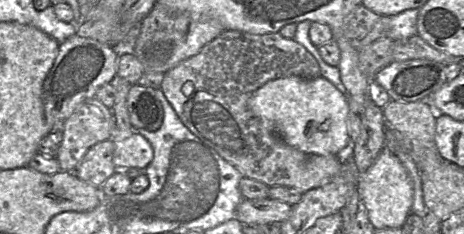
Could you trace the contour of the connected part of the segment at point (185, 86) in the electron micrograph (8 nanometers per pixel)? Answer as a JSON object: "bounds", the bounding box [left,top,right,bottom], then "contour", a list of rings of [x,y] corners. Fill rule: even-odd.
{"bounds":[161,30,344,193],"contour":[[[225,30],[196,55],[164,73],[161,89],[181,122],[193,135],[237,168],[243,177],[260,181],[269,187],[285,186],[305,193],[334,178],[344,161],[337,155],[308,154],[288,145],[280,136],[267,129],[261,119],[251,111],[249,99],[256,90],[269,81],[287,77],[321,77],[317,60],[303,45],[294,39],[284,38],[279,32],[252,34]]]}

